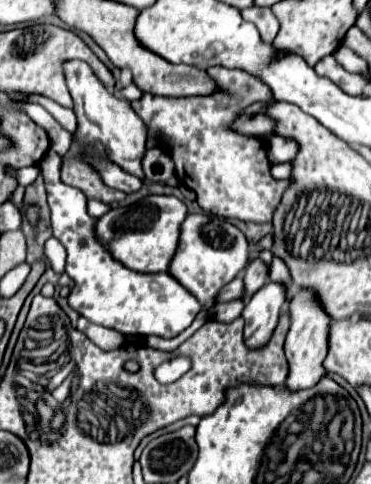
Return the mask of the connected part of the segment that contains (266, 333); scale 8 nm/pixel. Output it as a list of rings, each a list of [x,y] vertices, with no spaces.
[[[267,283],[247,301],[241,315],[245,319],[243,341],[249,349],[259,349],[265,347],[265,343],[269,343],[277,327],[283,303],[285,289],[279,283]]]

